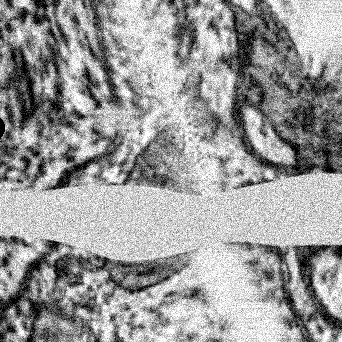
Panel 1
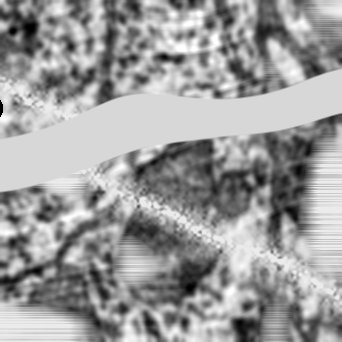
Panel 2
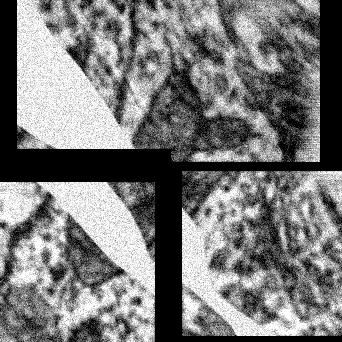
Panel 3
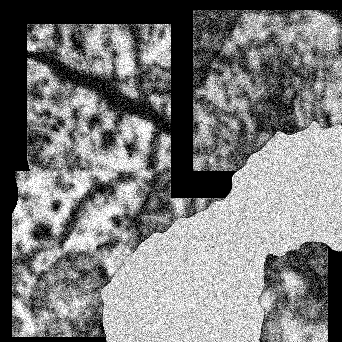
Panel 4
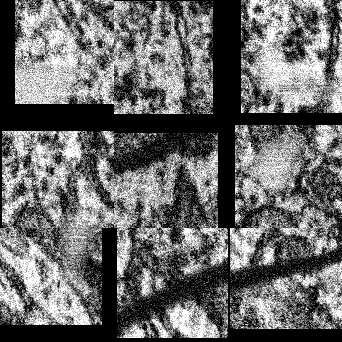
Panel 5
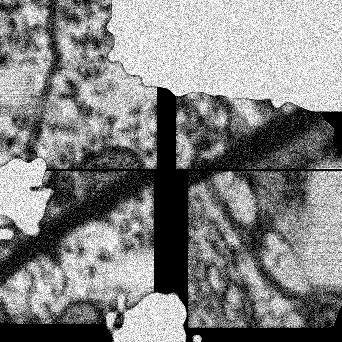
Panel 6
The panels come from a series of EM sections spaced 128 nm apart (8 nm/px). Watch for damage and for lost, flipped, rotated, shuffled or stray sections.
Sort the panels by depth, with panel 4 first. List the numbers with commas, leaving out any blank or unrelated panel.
4, 3, 2, 6, 1, 5

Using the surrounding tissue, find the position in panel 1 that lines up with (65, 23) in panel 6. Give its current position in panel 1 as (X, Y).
(104, 4)

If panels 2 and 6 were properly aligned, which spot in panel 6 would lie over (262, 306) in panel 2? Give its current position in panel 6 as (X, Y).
(137, 234)

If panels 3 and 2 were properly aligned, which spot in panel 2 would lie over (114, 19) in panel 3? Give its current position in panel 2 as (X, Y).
(93, 49)

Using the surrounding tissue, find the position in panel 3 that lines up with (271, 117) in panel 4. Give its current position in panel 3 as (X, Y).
(261, 244)

